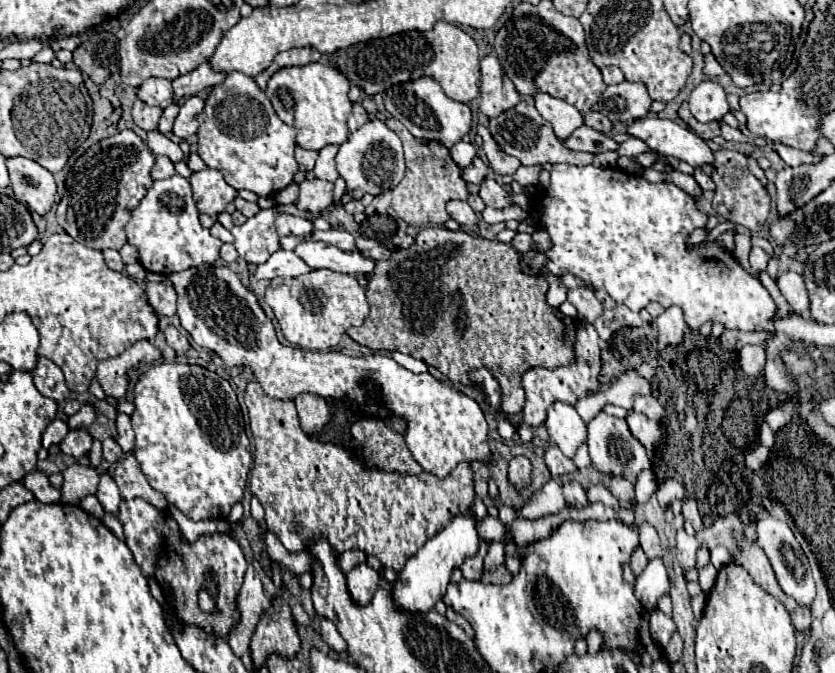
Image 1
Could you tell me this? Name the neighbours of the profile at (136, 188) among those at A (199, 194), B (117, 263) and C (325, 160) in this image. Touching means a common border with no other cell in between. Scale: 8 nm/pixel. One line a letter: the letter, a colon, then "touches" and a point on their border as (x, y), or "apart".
A: apart
B: touches (110, 248)
C: apart

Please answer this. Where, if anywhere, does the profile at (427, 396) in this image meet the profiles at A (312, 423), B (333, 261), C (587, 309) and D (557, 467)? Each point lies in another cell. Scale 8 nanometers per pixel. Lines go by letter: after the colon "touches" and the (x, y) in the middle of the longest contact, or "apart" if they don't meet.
A: touches (310, 392)
B: apart
C: apart
D: apart

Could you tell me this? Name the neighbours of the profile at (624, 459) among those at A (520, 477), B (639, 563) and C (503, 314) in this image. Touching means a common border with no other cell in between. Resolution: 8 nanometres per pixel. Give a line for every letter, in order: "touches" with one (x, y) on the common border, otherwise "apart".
A: apart
B: apart
C: apart

